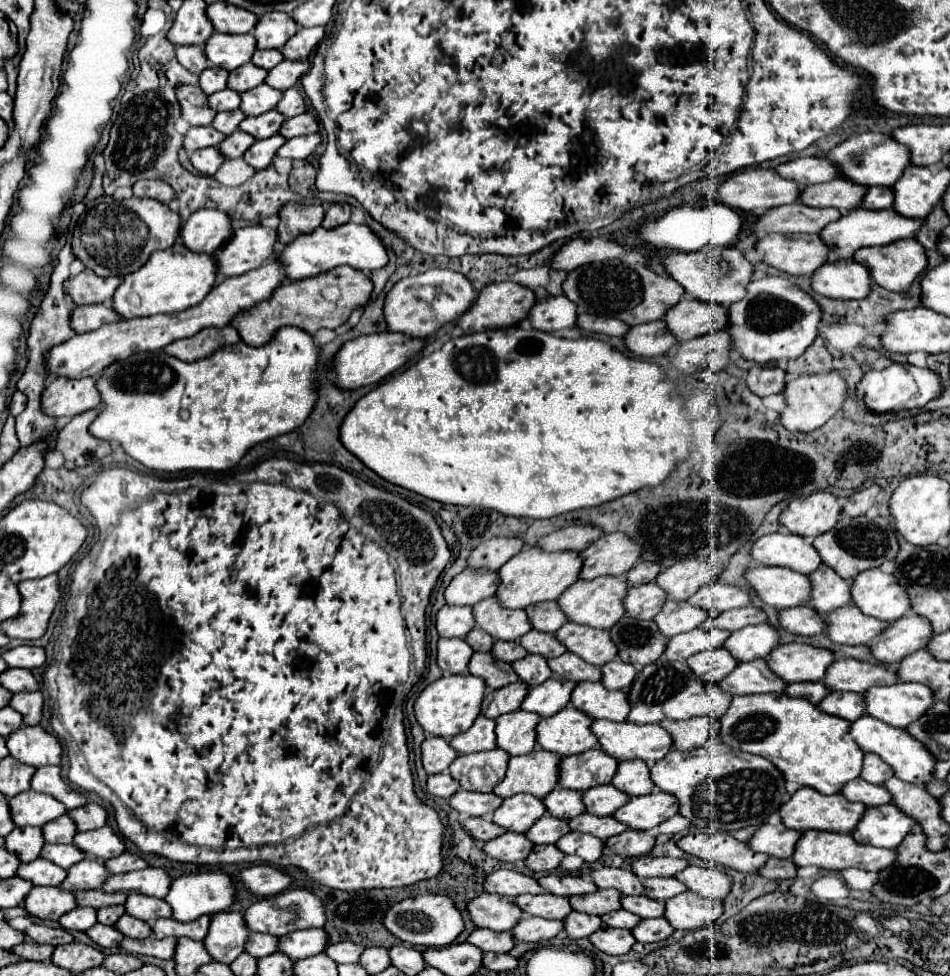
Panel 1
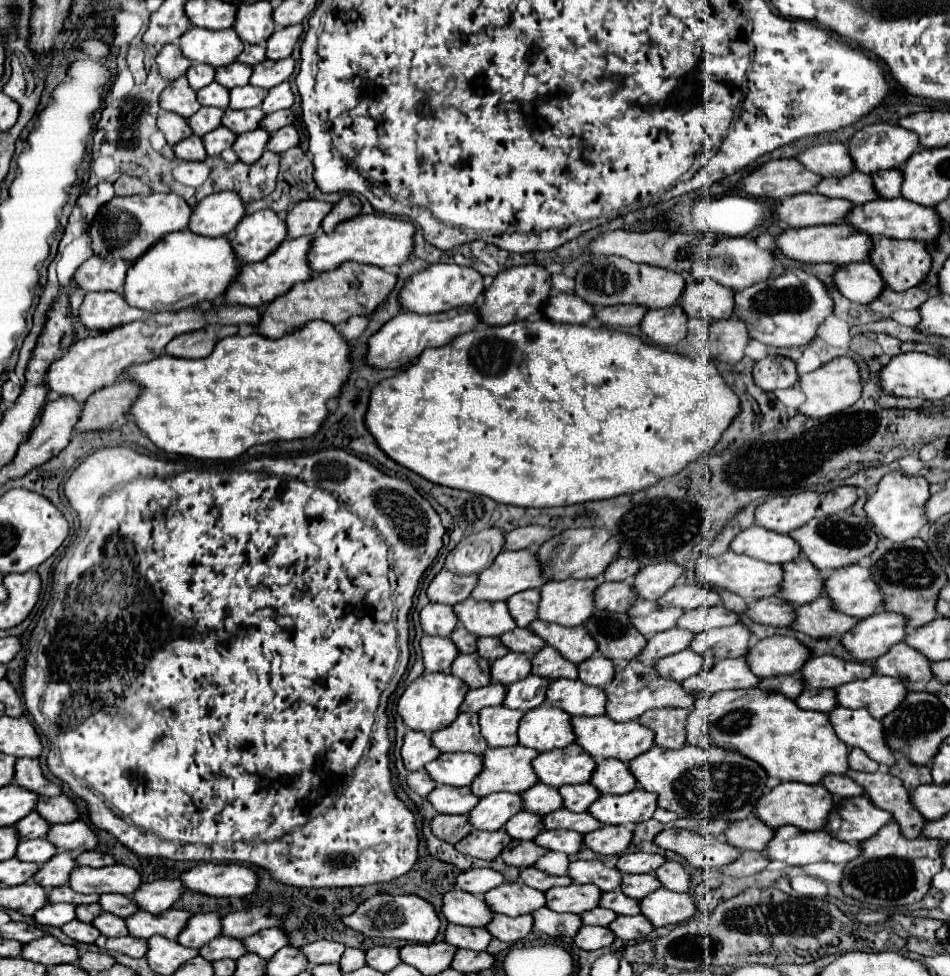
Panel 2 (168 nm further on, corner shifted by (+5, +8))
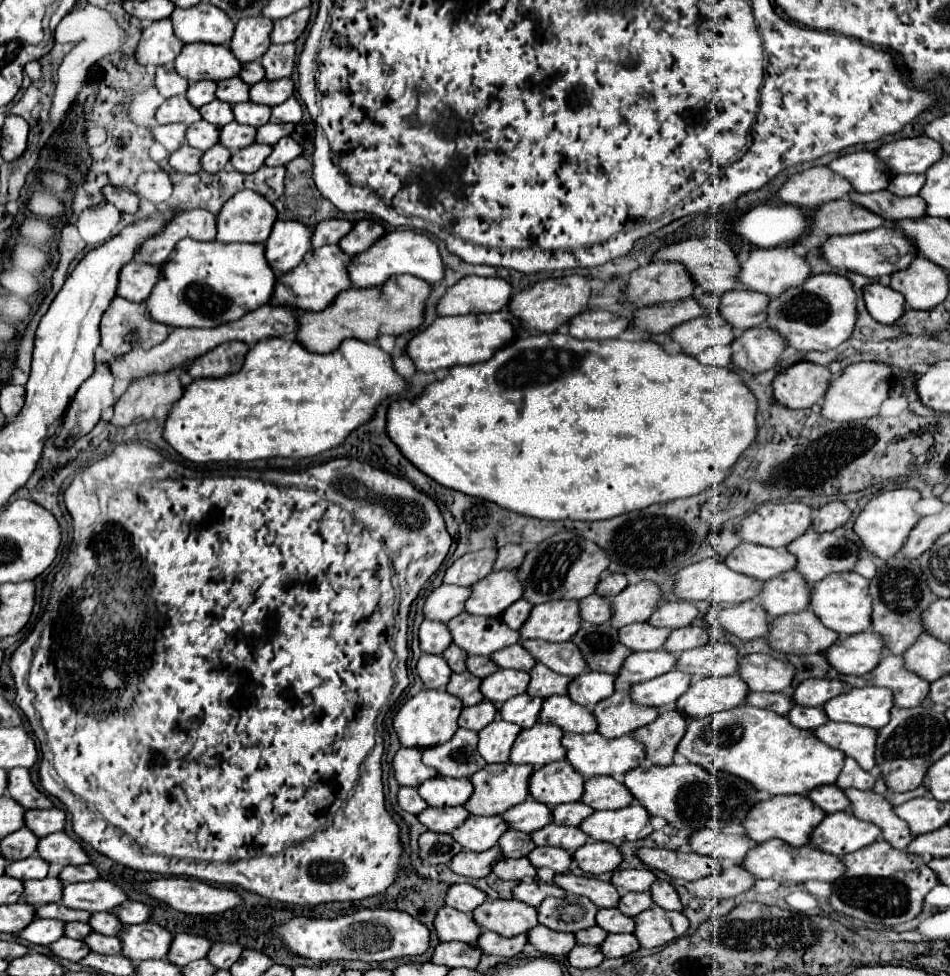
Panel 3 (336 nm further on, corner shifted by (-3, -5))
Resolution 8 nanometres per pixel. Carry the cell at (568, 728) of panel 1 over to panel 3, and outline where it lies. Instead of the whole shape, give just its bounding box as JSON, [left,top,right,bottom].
[511,723,565,767]

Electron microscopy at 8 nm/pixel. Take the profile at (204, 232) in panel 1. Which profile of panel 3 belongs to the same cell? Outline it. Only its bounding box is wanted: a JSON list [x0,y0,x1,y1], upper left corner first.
[217,191,277,243]

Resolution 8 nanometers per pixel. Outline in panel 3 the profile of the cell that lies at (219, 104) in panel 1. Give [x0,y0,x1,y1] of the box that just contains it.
[199,99,233,127]

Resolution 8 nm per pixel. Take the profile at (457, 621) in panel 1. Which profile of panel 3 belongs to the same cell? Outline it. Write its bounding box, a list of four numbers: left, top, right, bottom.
[419,619,453,655]

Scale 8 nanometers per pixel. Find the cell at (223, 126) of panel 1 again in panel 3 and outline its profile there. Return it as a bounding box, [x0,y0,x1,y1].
[187,121,219,151]

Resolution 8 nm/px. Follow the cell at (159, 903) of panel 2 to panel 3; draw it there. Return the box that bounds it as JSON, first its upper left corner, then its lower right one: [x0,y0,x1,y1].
[113,901,153,925]

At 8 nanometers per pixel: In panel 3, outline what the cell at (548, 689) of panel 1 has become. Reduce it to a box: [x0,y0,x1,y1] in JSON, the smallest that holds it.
[499,693,543,729]

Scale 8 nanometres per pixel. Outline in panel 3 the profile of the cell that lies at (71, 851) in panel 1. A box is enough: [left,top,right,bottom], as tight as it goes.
[5,855,49,879]

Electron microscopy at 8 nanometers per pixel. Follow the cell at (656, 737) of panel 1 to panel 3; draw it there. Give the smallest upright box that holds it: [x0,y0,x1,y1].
[563,733,645,779]

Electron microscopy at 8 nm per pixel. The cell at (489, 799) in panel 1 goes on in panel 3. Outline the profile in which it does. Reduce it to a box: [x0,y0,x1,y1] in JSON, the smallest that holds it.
[419,807,471,833]

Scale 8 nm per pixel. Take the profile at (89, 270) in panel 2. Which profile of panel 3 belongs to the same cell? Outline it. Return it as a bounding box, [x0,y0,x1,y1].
[117,261,161,303]

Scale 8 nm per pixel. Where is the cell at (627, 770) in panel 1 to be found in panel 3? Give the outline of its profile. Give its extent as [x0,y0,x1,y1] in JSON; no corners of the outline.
[581,777,633,809]

